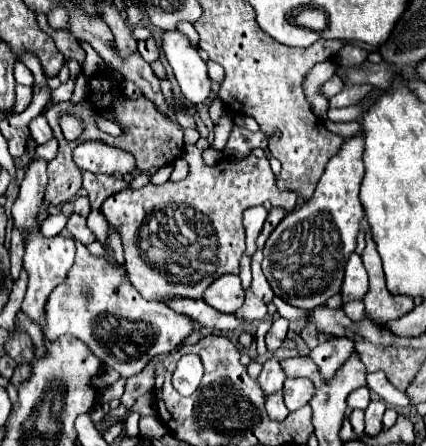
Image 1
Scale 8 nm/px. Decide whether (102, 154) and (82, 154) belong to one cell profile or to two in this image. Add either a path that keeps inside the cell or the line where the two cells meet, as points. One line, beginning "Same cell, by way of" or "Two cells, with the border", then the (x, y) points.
Same cell, by way of (92, 152)

